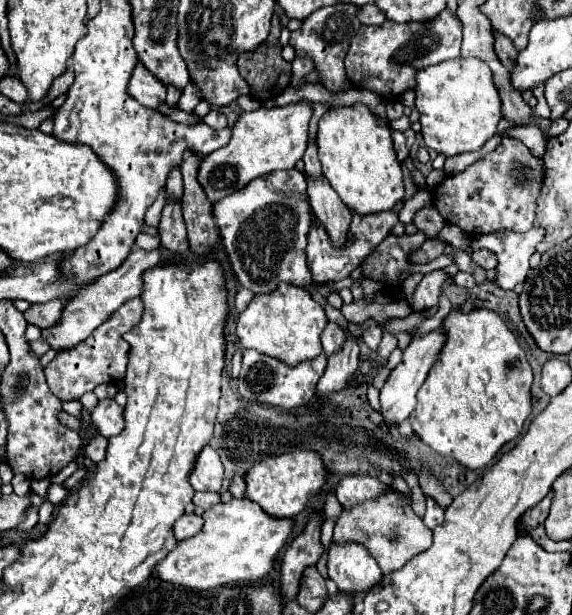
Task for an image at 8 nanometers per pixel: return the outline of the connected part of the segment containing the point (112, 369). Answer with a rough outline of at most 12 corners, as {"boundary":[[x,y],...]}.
{"boundary":[[130,298],[86,342],[44,370],[52,394],[78,400],[124,378],[122,334],[140,322]]}

